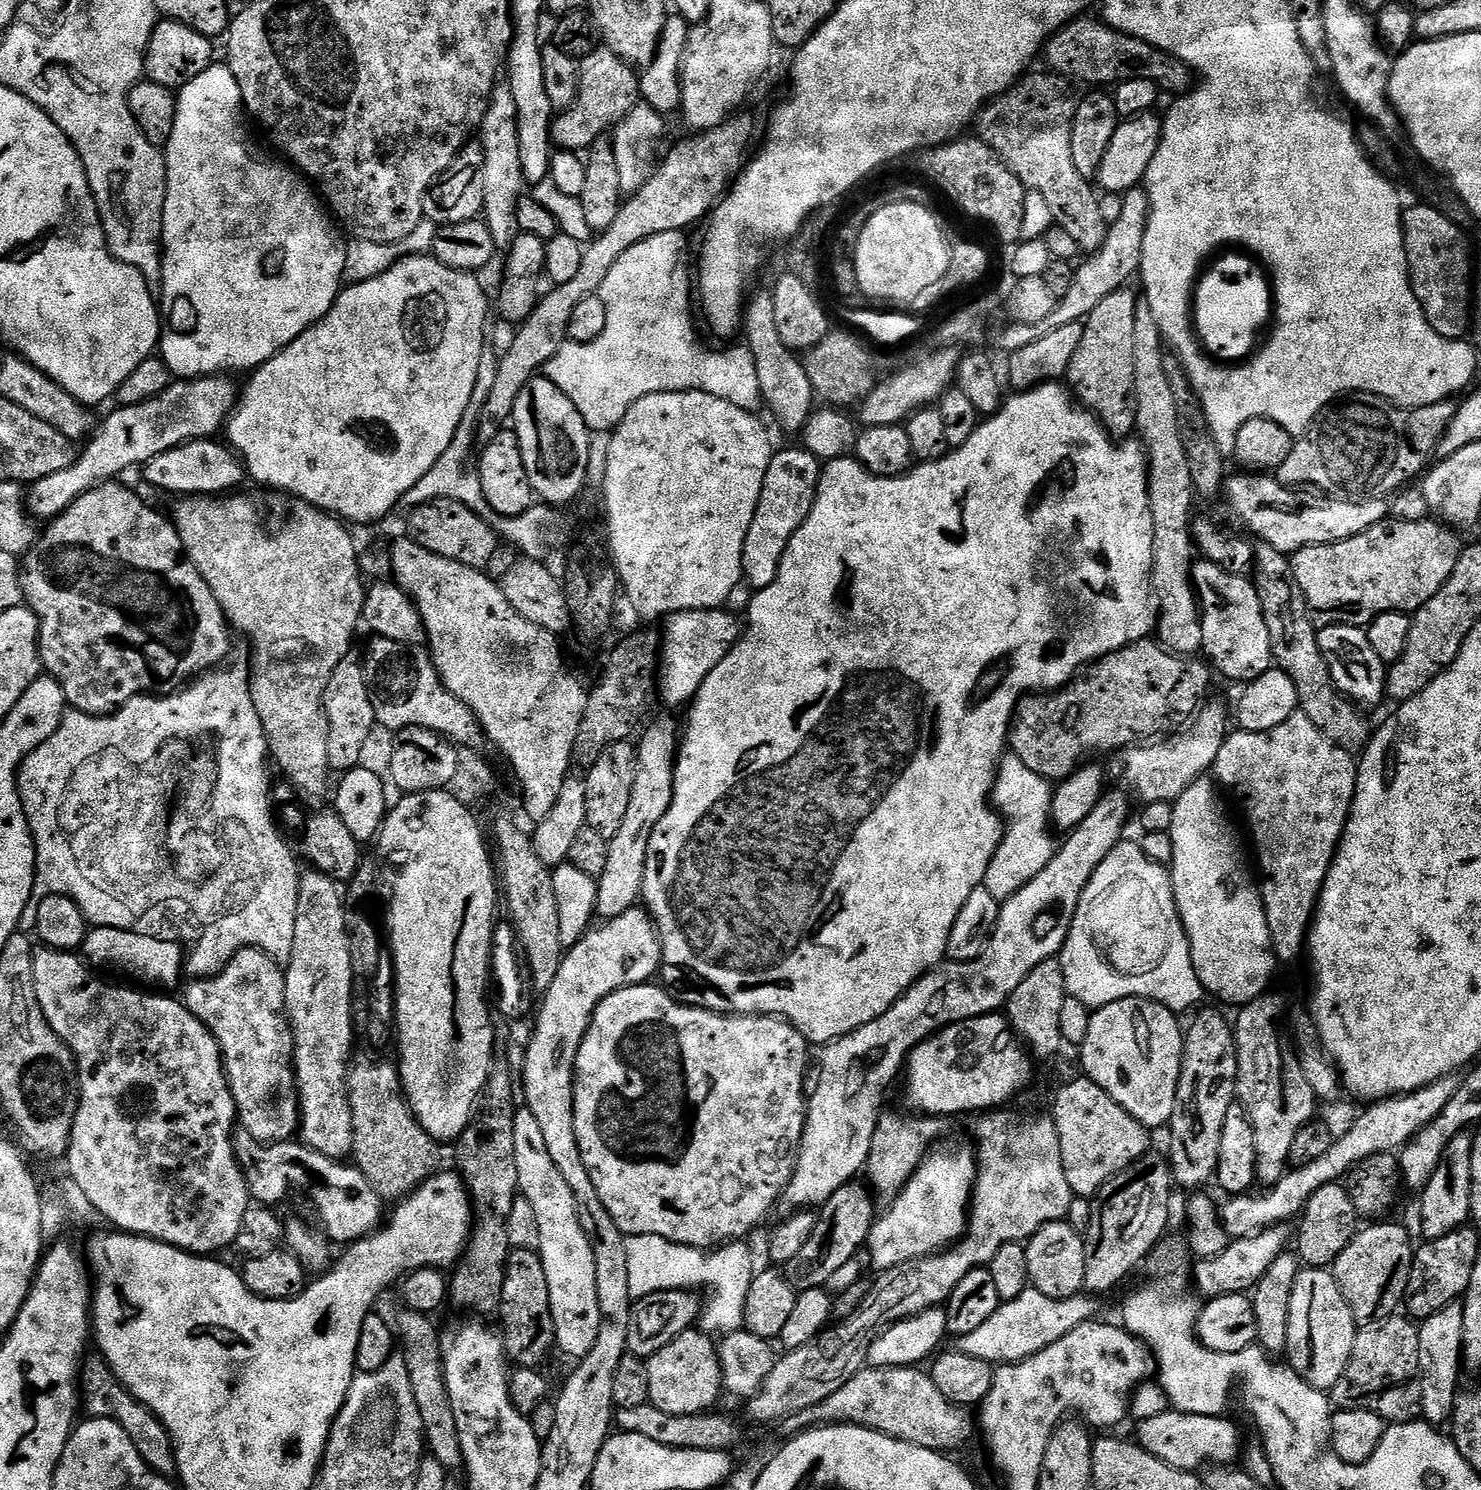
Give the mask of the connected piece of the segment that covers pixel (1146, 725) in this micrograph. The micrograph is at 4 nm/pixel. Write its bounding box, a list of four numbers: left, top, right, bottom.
[1007,638,1214,782]

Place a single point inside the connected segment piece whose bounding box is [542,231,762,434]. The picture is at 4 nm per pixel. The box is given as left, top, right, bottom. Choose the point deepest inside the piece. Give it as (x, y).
(649, 345)

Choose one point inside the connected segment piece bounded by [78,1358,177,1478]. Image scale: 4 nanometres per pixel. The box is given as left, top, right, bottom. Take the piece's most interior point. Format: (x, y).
(101, 1393)

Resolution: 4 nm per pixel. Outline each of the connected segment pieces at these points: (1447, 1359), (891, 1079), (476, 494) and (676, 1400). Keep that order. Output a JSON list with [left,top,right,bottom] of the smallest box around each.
[[1420,1303,1464,1426],[778,791,1129,1214],[402,346,500,518],[646,1330,724,1416]]

